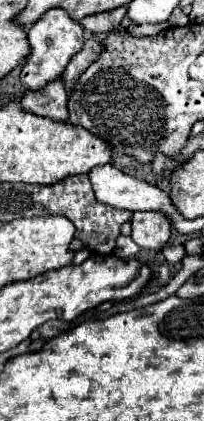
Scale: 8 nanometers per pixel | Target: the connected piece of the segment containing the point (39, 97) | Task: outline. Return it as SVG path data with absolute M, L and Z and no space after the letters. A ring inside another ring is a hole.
M56 77L40 91L24 91L20 105L24 111L32 111L34 115L50 117L54 121L68 121L66 99L68 93L64 81L62 77Z

